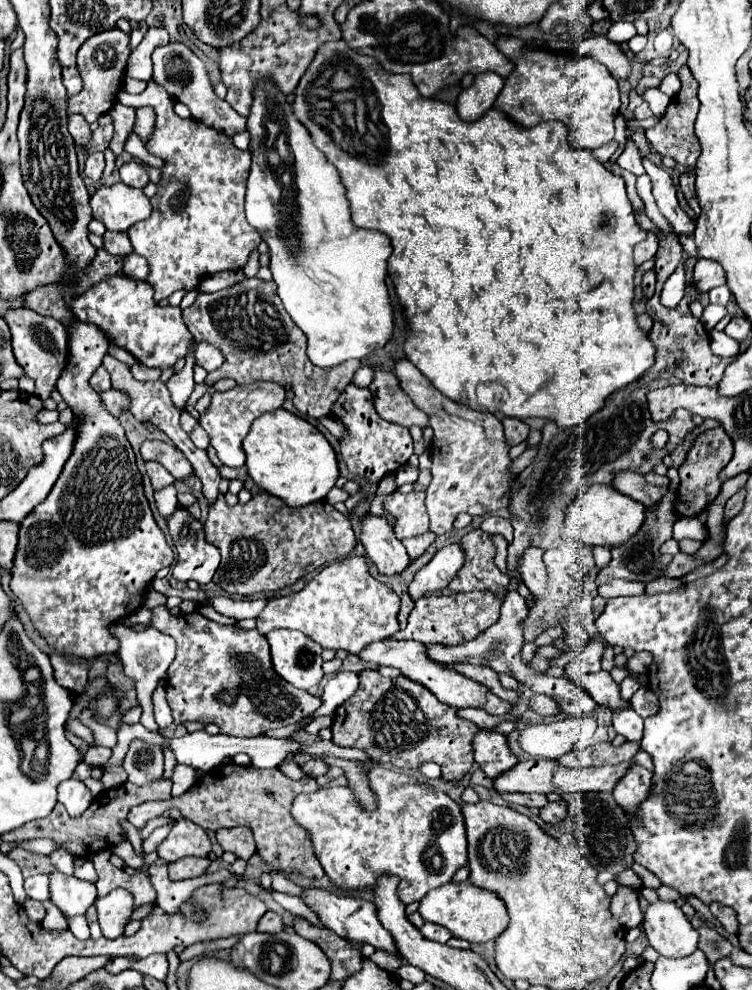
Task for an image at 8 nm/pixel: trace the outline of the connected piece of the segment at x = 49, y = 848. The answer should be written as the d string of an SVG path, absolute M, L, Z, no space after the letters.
M35 839L28 841L16 842L16 848L21 848L35 853L43 853L43 855L51 855L55 851L55 845L51 839Z

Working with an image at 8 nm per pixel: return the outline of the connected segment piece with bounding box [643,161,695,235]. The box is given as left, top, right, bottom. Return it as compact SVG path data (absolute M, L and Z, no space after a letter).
M643 161L643 165L645 165L645 171L653 183L653 197L657 201L657 207L663 213L663 217L669 221L669 225L673 227L675 235L679 235L679 233L691 233L693 235L695 221L691 221L685 215L685 211L679 207L677 191L675 191L675 185L671 181L671 175L665 169L653 165L651 161Z

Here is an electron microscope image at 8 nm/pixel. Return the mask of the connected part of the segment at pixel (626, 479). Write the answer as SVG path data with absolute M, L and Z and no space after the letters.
M627 469L627 473L615 473L615 481L613 481L611 485L613 485L619 493L629 495L631 499L643 503L645 507L655 505L655 503L667 493L667 489L649 485L649 483L643 479L643 475L631 473L629 469Z

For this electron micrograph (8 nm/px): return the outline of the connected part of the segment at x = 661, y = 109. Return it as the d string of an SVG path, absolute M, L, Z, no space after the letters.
M655 87L645 89L645 91L643 91L643 99L649 103L649 107L651 107L651 111L653 111L655 117L661 117L661 115L665 113L669 101L671 101L665 93L661 93L661 91L655 89Z

